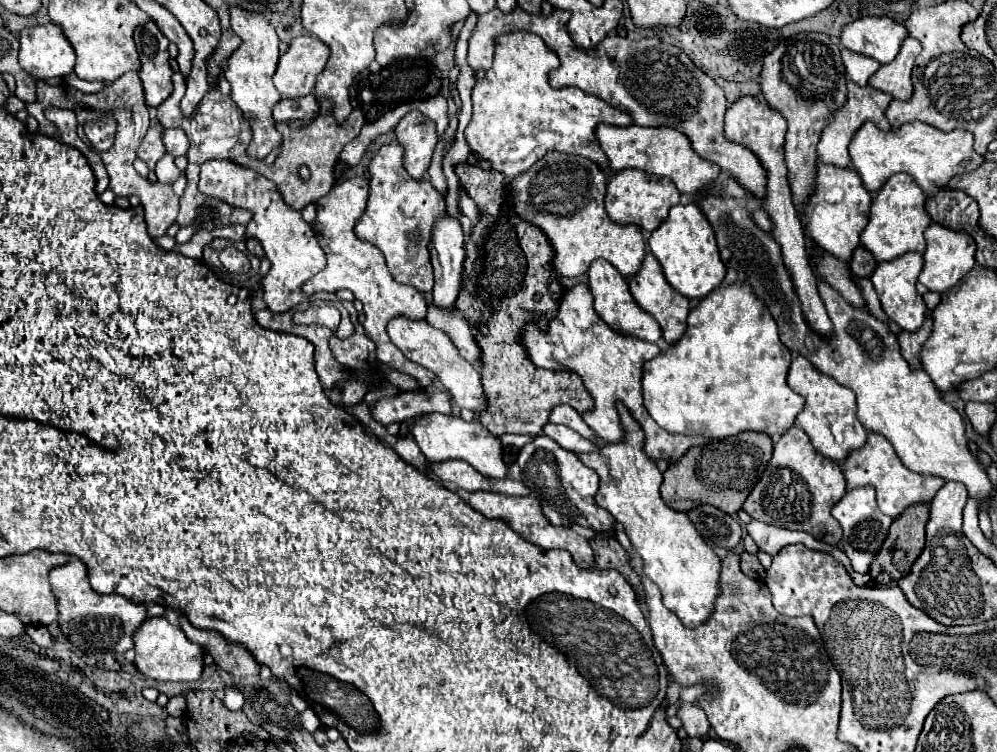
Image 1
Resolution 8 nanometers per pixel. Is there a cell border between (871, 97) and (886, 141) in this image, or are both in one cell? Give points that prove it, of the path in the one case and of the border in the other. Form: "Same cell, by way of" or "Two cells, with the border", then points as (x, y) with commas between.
Two cells, with the border (851, 166), (851, 157), (848, 151), (849, 144), (855, 132), (866, 121), (874, 122), (884, 131), (892, 129)

